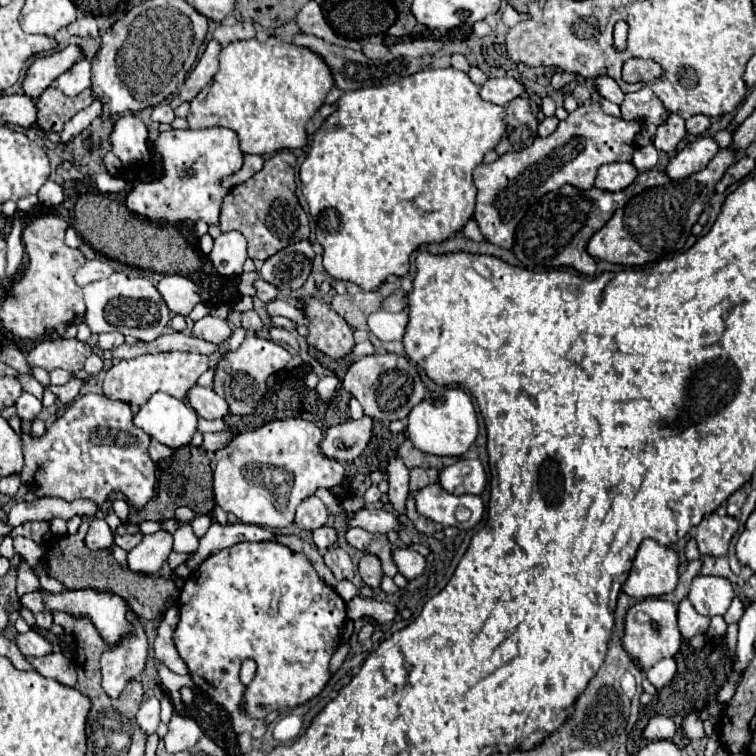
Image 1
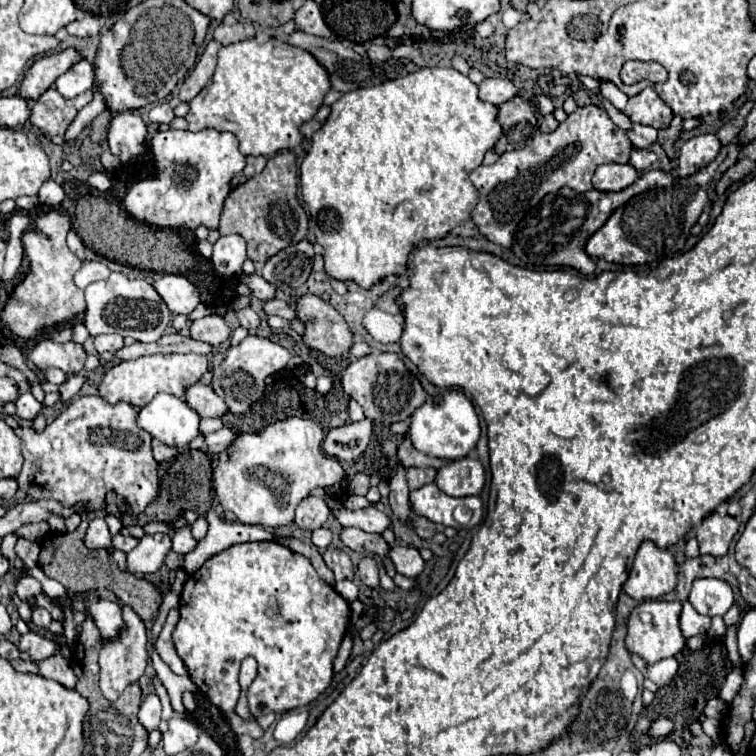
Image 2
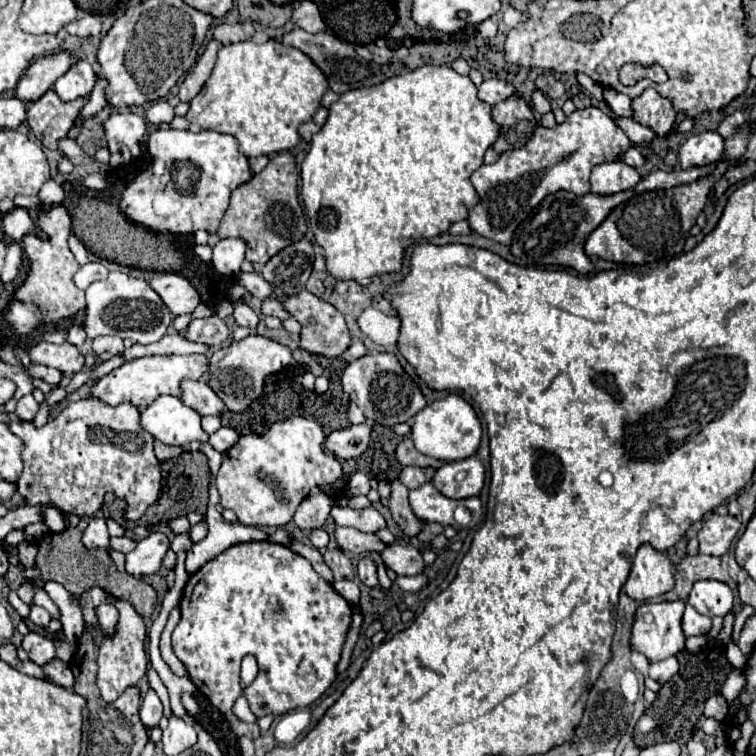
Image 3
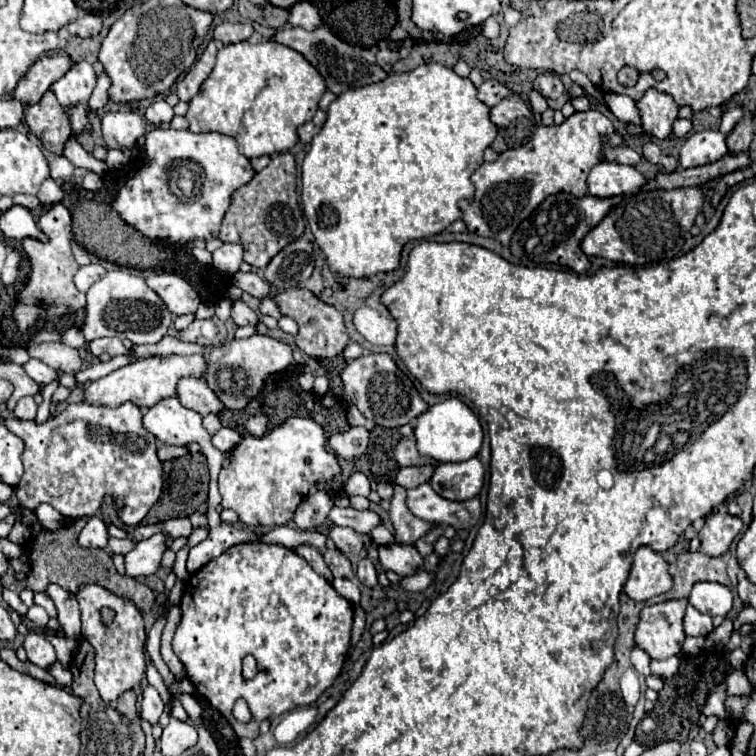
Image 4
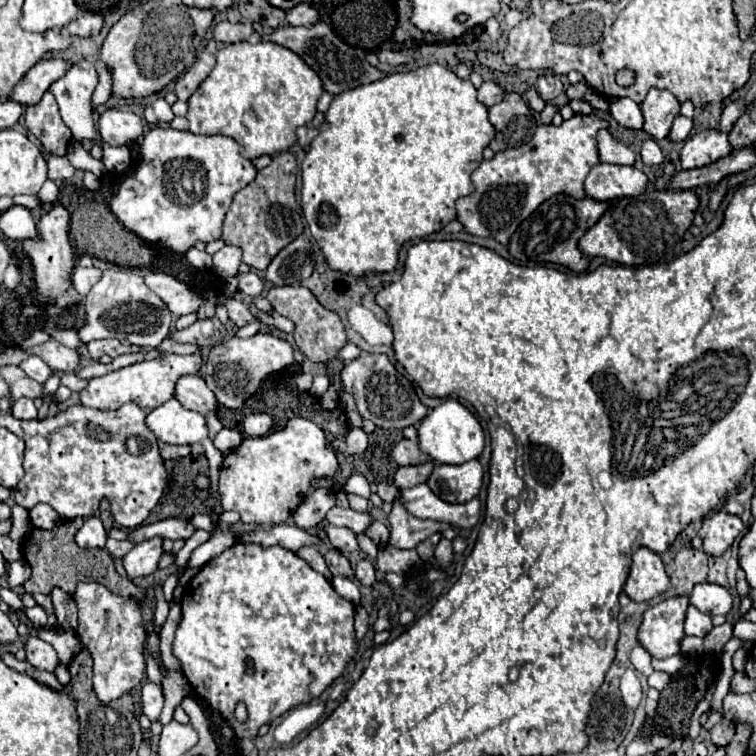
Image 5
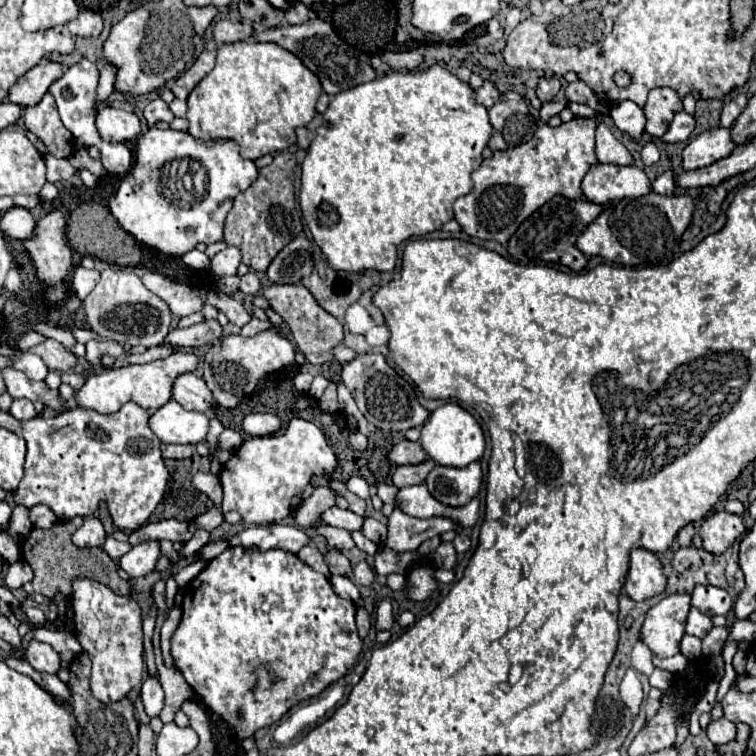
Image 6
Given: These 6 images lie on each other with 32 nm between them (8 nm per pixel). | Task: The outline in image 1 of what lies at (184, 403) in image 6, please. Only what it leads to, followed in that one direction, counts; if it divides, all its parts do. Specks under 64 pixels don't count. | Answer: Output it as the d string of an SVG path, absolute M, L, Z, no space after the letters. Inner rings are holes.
M194 384L186 394L190 406L200 418L224 418L228 414L228 404L212 388Z

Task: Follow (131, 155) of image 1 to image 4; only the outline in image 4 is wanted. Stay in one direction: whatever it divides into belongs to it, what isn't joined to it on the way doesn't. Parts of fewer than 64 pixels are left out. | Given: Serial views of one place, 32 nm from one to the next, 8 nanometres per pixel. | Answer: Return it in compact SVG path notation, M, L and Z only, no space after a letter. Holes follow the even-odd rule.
M106 112L102 116L102 136L108 148L134 148L144 130L144 120L136 112Z

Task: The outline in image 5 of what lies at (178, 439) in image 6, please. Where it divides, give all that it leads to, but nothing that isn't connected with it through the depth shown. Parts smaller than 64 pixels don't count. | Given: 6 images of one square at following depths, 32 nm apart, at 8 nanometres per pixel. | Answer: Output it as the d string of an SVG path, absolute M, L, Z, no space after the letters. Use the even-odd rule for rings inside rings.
M170 398L160 408L154 408L148 414L146 424L160 442L166 442L166 444L200 442L207 454L216 452L216 447L208 436L206 416L182 408L176 398Z

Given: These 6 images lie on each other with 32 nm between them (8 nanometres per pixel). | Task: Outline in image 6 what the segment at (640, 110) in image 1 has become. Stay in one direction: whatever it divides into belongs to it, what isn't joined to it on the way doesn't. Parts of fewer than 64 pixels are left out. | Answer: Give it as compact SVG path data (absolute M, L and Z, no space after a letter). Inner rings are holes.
M654 88L648 94L648 102L644 106L646 114L646 132L660 138L668 120L672 120L674 112L682 108L682 98L672 88Z

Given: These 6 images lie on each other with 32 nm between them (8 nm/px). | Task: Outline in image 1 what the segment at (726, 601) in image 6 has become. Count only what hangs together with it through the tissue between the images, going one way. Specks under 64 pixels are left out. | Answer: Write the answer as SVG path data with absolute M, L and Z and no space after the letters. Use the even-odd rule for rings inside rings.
M698 576L692 582L688 600L696 608L696 612L704 616L724 616L734 600L734 590L726 578Z

